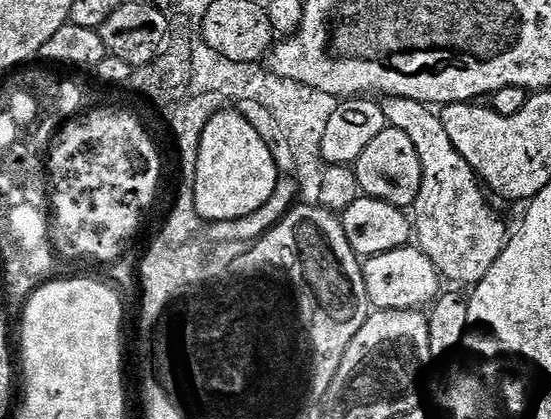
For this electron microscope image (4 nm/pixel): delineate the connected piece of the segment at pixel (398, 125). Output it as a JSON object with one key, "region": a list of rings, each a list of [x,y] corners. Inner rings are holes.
{"region":[[[395,95],[383,98],[381,102],[381,118],[389,126],[408,133],[412,145],[416,145],[416,154],[420,156],[422,180],[412,208],[416,246],[431,259],[443,280],[451,279],[454,283],[467,285],[479,283],[506,248],[508,230],[501,217],[490,208],[487,192],[472,165],[468,165],[456,145],[452,145],[452,137],[448,137],[448,129],[444,129],[437,110],[420,101]]]}

